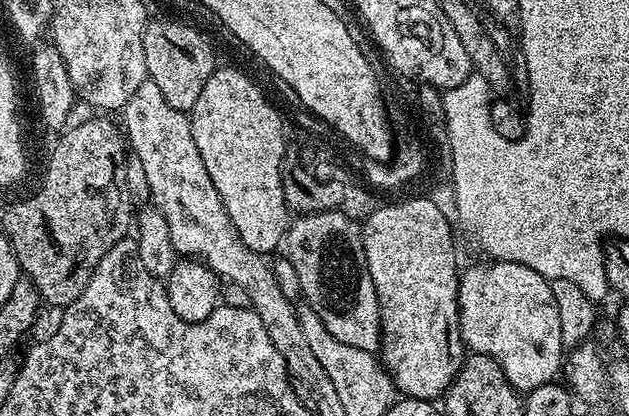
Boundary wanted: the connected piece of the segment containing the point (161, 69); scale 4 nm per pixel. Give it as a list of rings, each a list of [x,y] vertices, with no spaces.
[[[160,18],[157,22],[149,21],[145,25],[144,48],[147,77],[158,84],[162,96],[166,96],[166,104],[170,104],[170,108],[191,112],[198,96],[202,96],[206,80],[210,80],[212,71],[218,66],[212,55],[211,44],[194,27],[187,26],[184,22]]]

